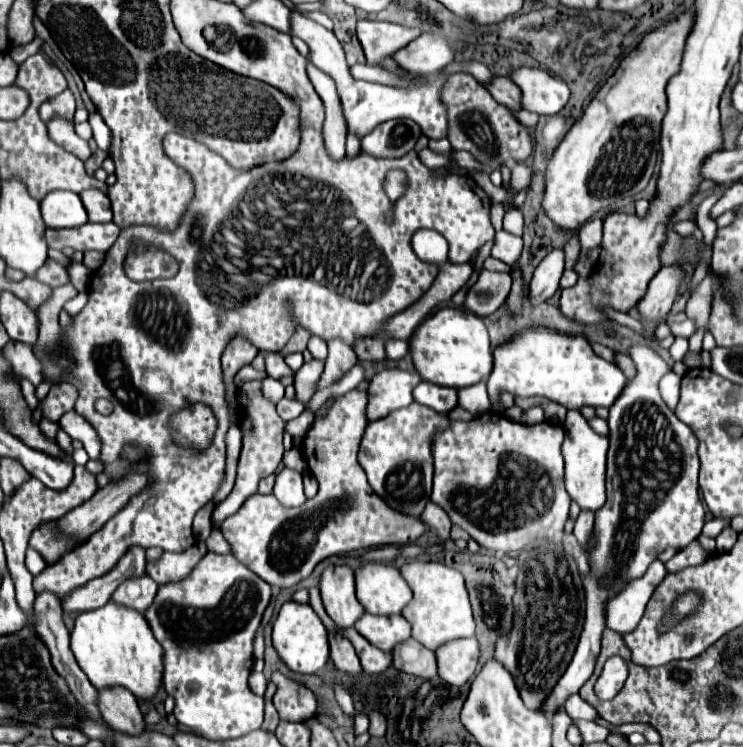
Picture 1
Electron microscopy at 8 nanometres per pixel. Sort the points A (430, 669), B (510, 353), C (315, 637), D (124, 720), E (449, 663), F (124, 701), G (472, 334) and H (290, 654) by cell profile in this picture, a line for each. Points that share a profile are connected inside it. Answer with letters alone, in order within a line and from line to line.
A
B
C H
D F
E
G

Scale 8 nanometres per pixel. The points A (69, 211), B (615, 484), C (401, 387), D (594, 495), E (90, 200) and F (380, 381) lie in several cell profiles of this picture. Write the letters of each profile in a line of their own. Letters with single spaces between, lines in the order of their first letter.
A
B
C F
D
E

